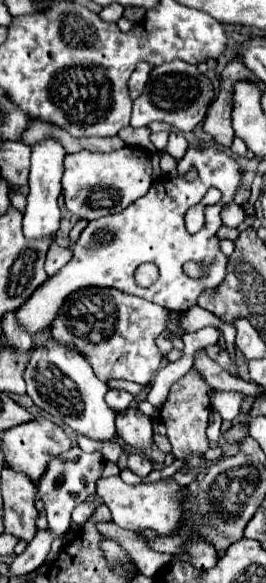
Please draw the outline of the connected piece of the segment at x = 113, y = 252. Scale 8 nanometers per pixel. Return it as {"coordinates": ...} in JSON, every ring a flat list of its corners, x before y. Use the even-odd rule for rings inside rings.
{"coordinates":[[190,146,186,154,178,160,176,178,158,178,150,186,148,194,130,204,124,212,88,222,74,246,72,260,56,276,50,276,40,288,36,288,36,292,20,306,20,310,16,310,16,322,26,332,30,332,30,336,42,332,52,324,56,312,60,312,60,304,64,304,64,300,72,292,78,292,82,288,116,288,120,292,134,294,144,300,166,306,174,312,190,310,198,304,198,296,204,290,220,286,226,276,228,258,220,250,220,238,216,236,216,232,222,228,222,208,234,202,242,176,244,172,240,170,240,164,224,150,212,146],[190,166,196,166,198,170,196,180,184,180,184,174,190,170],[208,188,218,188,224,198,220,204,204,206,206,224,200,232,190,234,184,226,184,216,188,208,202,202],[188,260,208,264,208,276,200,280,188,278,182,272,182,266],[144,262,152,262,160,270,158,282,150,288,140,288,134,282,134,270]]}

